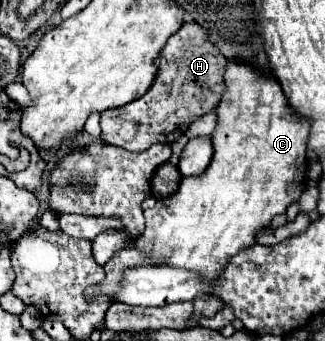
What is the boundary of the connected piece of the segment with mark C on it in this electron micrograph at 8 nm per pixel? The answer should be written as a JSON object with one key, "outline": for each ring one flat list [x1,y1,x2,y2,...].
{"outline":[[227,63,223,73,225,91,221,95,221,103,217,107,217,127,211,135,213,141,213,159,209,167,197,177,183,177,177,193,159,199,153,209,145,209,145,233,137,239,133,249,123,249,105,265,105,279,97,285,89,285,85,293,89,293,89,301,97,295,107,295,111,303,117,301,117,291,121,287,123,275,133,267,181,267,187,271,199,273,201,283,211,283,225,271,231,257,241,249,255,245,257,233,273,221,275,215,287,211,291,203,299,199,307,181,307,165,305,165,305,145,309,135,309,123,297,119,289,109,285,95,277,81,267,73,255,73,247,65]]}

